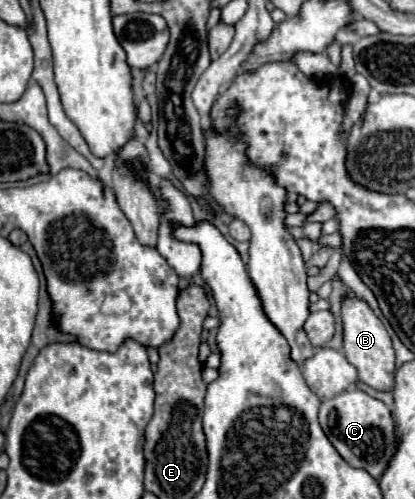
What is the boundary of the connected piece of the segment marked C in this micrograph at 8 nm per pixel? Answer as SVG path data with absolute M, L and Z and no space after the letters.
M351 388L329 400L323 400L319 408L319 424L329 442L335 446L335 450L351 466L367 470L373 478L379 478L383 474L383 470L395 454L397 434L391 410L381 400L369 396L363 390Z

